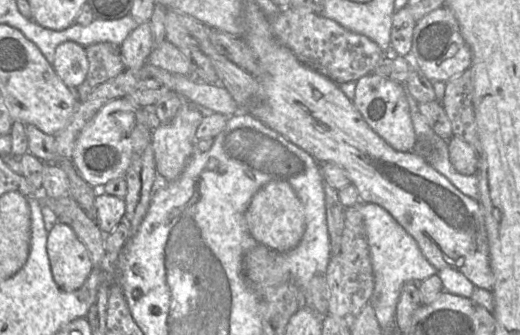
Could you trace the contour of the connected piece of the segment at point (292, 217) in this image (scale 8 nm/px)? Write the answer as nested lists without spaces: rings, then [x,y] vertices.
[[[283,181],[269,182],[253,196],[245,220],[250,234],[259,244],[281,253],[294,249],[305,231],[303,205],[292,186]]]

